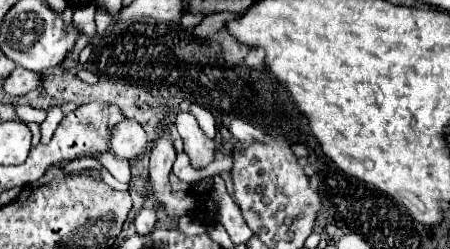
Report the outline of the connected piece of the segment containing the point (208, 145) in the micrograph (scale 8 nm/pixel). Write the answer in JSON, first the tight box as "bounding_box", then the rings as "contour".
{"bounding_box":[174,109,218,169],"contour":[[[180,109],[176,113],[174,127],[184,141],[184,153],[190,157],[194,169],[202,169],[216,159],[218,151],[214,147],[214,141],[200,131],[196,117],[188,109]]]}

